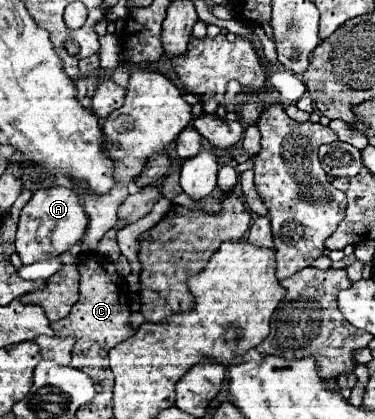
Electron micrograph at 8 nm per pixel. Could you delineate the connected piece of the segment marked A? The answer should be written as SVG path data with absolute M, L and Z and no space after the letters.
M51 186L35 190L33 198L25 204L17 228L17 254L23 264L33 264L63 254L67 248L77 244L87 228L87 214L77 198L77 192L65 186Z

